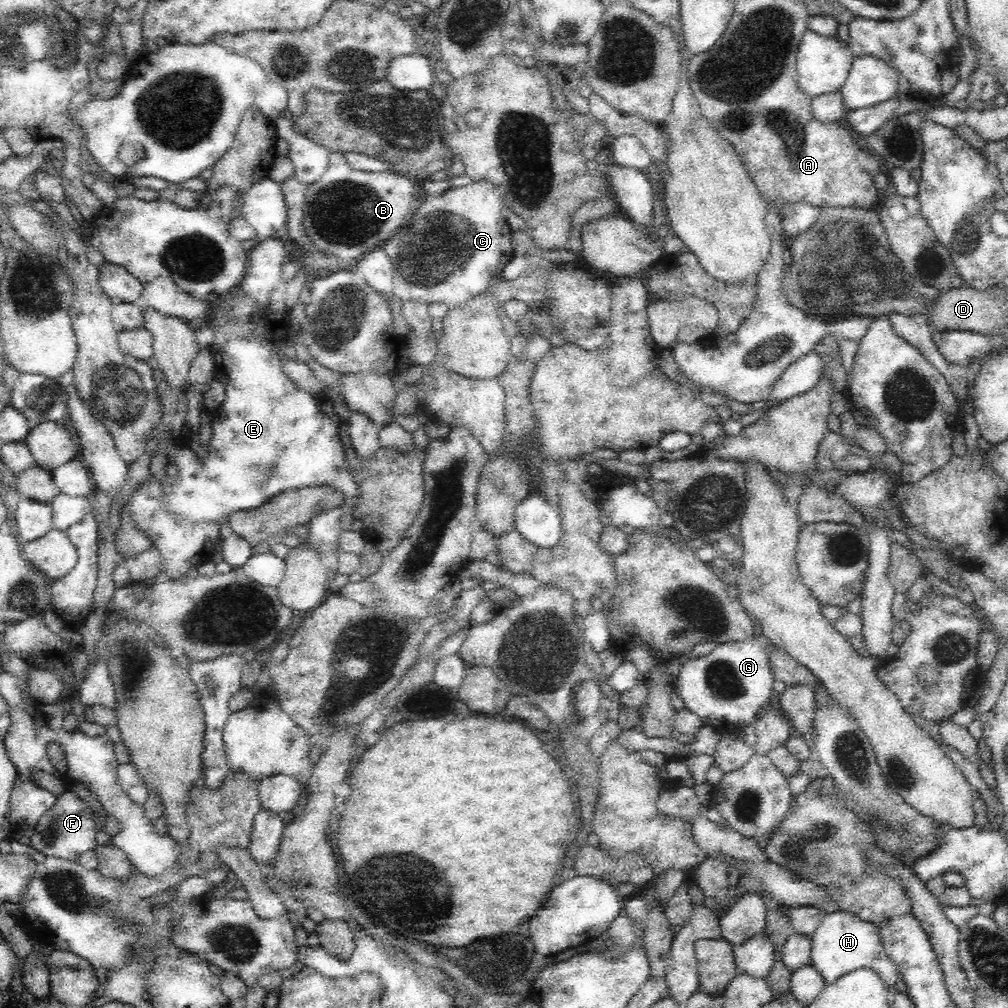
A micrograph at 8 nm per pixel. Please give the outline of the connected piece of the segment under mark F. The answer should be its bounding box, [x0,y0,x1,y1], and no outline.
[30,791,99,861]

